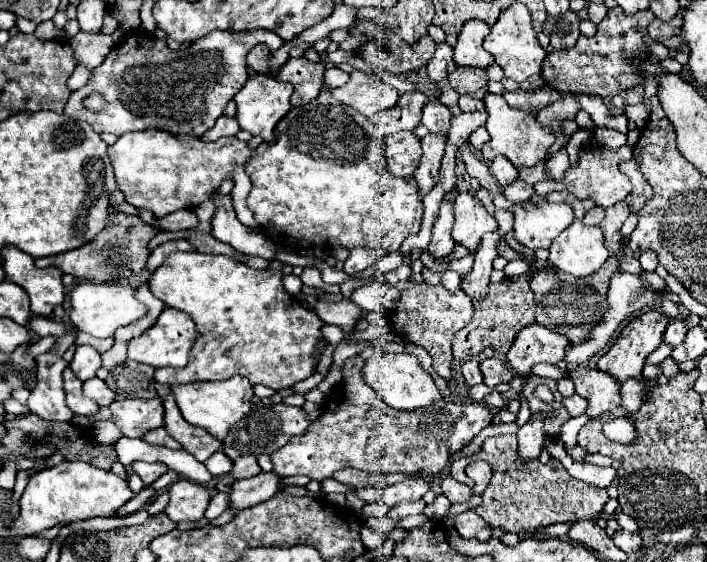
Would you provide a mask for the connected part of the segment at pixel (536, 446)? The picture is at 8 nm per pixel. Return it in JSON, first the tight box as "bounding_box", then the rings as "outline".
{"bounding_box":[517,414,547,460],"outline":[[[531,414],[529,422],[519,428],[517,438],[519,438],[521,460],[539,458],[539,454],[543,450],[543,438],[545,438],[545,432],[543,432],[545,418],[547,418],[547,414]]]}

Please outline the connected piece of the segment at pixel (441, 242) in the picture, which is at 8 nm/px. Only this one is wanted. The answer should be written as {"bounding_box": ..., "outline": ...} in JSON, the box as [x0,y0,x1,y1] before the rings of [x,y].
{"bounding_box":[427,202,455,260],"outline":[[[441,202],[439,218],[433,226],[433,238],[427,246],[427,252],[433,260],[441,260],[449,256],[455,250],[455,242],[451,238],[451,226],[453,226],[453,202]]]}

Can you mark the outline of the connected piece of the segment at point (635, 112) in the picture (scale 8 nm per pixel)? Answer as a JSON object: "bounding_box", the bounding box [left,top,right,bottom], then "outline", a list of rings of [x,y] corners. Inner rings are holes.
{"bounding_box":[625,104,649,130],"outline":[[[635,104],[635,106],[627,106],[627,108],[625,108],[625,116],[627,116],[631,122],[635,122],[637,130],[641,130],[641,128],[645,126],[645,122],[647,122],[649,112],[647,112],[647,108],[645,108],[643,104]]]}

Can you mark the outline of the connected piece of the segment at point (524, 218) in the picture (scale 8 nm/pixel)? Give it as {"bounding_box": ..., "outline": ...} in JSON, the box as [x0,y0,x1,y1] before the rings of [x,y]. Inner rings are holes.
{"bounding_box":[499,198,575,250],"outline":[[[499,198],[499,208],[509,210],[513,214],[513,234],[523,246],[531,250],[549,248],[551,242],[575,220],[569,202],[511,204],[509,200]]]}

